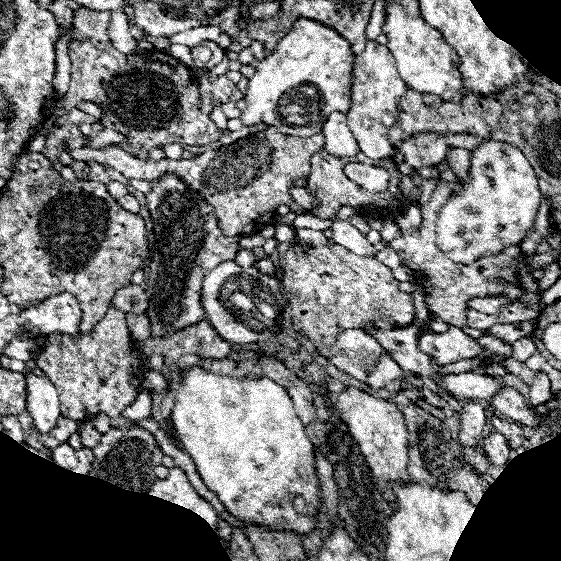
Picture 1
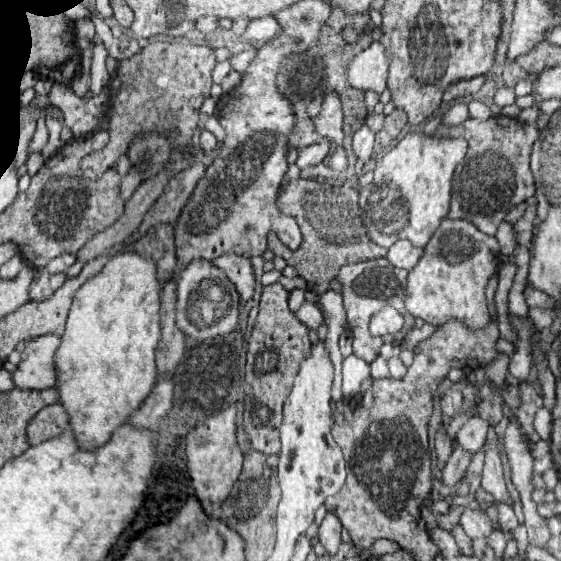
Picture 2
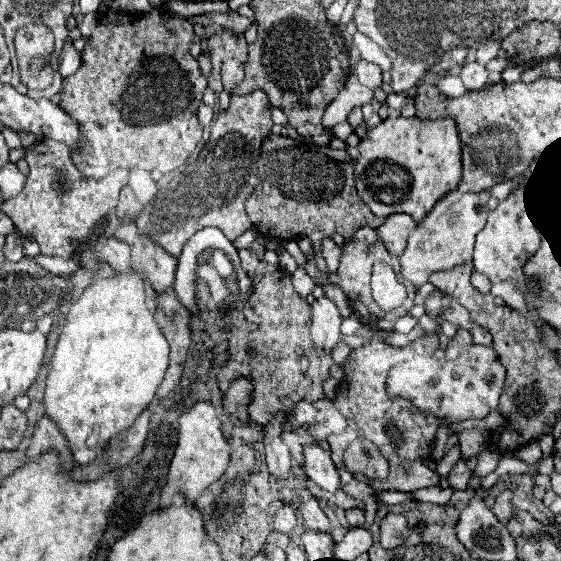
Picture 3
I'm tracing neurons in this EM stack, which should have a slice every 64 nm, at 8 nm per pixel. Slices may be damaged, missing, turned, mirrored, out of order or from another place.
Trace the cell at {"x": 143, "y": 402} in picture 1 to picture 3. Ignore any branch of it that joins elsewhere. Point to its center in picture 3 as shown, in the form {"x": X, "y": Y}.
{"x": 65, "y": 267}

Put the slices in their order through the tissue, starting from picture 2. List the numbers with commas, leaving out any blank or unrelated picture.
2, 3, 1

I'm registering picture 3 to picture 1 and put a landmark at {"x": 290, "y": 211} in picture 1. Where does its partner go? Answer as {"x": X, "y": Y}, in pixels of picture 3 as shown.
{"x": 306, "y": 247}

